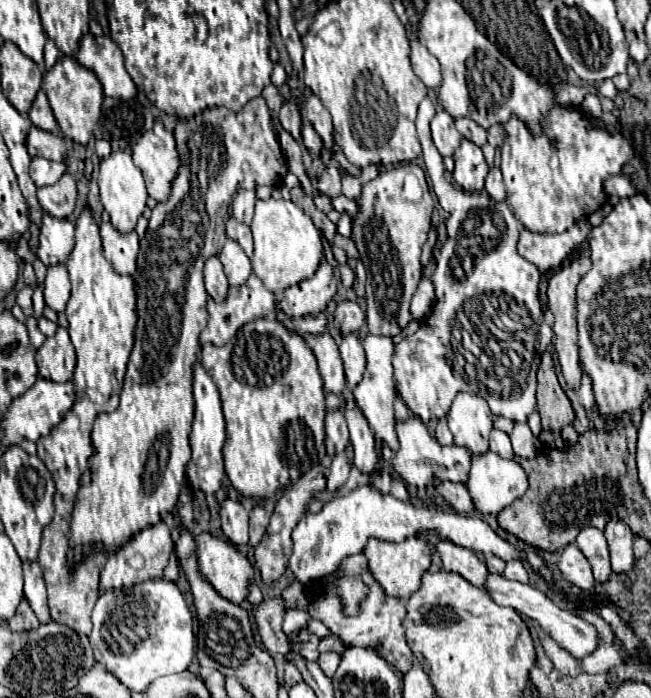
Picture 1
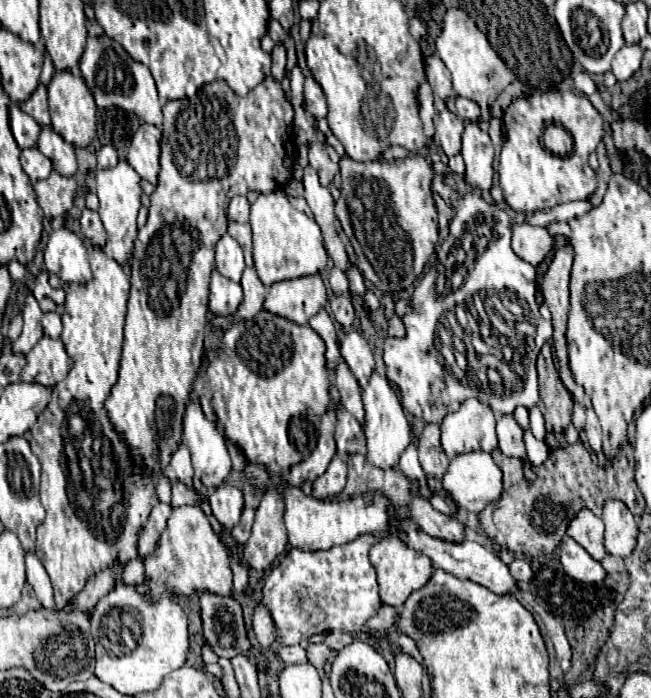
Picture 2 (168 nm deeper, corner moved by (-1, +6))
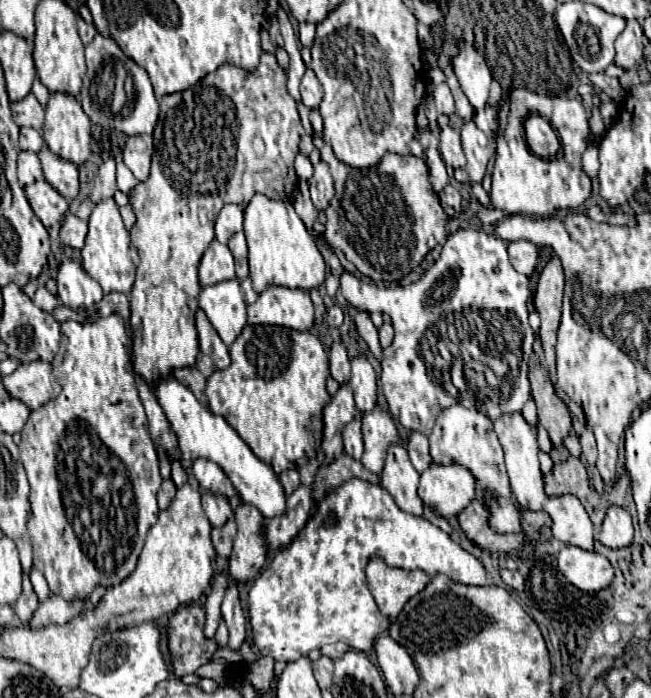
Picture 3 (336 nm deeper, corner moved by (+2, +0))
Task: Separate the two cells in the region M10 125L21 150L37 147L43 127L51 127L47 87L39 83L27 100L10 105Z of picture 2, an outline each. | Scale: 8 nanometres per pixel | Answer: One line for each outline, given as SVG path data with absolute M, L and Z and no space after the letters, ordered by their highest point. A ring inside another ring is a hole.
M39 83L36 90L32 91L31 96L27 100L19 102L18 106L22 112L34 118L39 126L51 127L48 93L47 87L44 84Z
M11 103L9 111L11 130L18 147L21 150L37 147L37 140L42 133L43 126L39 126L34 118L22 112L18 103Z

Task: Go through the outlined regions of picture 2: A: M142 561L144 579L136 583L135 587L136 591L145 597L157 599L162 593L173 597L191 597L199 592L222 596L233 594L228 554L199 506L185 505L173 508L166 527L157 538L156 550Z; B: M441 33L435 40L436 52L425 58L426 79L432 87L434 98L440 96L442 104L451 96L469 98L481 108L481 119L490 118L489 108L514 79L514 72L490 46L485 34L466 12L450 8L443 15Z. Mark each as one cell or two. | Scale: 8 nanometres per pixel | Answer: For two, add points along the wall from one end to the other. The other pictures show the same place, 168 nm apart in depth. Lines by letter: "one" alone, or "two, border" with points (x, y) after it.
A: one
B: two, border (436, 51), (450, 74), (455, 94)

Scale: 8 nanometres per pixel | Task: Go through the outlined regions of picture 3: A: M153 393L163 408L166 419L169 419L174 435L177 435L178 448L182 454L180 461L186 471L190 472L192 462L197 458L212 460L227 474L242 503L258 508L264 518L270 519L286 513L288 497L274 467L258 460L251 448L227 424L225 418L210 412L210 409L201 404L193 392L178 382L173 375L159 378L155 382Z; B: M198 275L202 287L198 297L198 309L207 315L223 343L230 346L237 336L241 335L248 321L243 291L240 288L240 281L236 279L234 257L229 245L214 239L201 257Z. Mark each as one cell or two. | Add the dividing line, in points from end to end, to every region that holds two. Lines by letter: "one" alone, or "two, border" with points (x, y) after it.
A: one
B: two, border (235, 279), (227, 279), (202, 287)

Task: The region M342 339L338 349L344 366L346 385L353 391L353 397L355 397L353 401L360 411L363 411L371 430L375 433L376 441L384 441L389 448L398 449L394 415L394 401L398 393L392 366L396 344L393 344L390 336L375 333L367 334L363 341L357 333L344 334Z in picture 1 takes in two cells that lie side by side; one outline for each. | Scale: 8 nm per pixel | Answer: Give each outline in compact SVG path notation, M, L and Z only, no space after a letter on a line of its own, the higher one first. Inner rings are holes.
M357 333L344 334L342 339L338 349L344 366L346 385L349 390L352 390L362 380L366 367L366 356Z
M369 333L363 339L362 346L366 356L366 367L362 380L352 389L353 397L355 397L353 401L360 408L360 411L363 411L371 430L375 433L376 441L384 441L389 448L398 449L399 443L395 432L396 416L394 415L394 401L398 393L396 392L396 382L392 366L396 344L393 344L390 336Z

